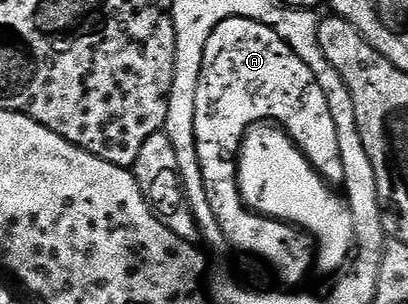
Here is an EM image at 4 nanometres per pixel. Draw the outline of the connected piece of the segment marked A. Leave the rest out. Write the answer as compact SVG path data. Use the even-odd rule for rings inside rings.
M236 17L233 21L221 23L221 29L213 33L213 41L209 41L209 53L205 53L205 73L201 73L201 93L197 93L197 106L193 108L193 133L197 136L197 145L201 145L201 165L205 165L205 185L209 185L209 201L213 201L213 209L217 209L217 217L221 217L221 225L225 225L223 233L229 233L237 245L245 245L245 249L253 249L253 253L261 253L261 257L269 257L273 265L281 265L282 274L293 281L301 280L315 259L315 253L305 245L305 237L297 237L290 229L280 225L269 225L269 221L257 221L257 217L249 217L245 209L241 209L241 201L237 201L237 193L233 193L233 149L237 149L237 137L241 137L241 125L245 121L253 121L253 117L281 117L281 121L289 121L289 129L297 133L297 141L309 149L309 157L329 173L329 177L337 177L337 137L333 137L333 121L329 121L330 109L325 109L327 95L321 97L321 89L313 85L313 77L309 77L311 67L305 69L277 36L269 33L271 27L261 29L261 25L249 25L246 17ZM285 241L285 249L293 253L290 257L281 254L281 244Z

